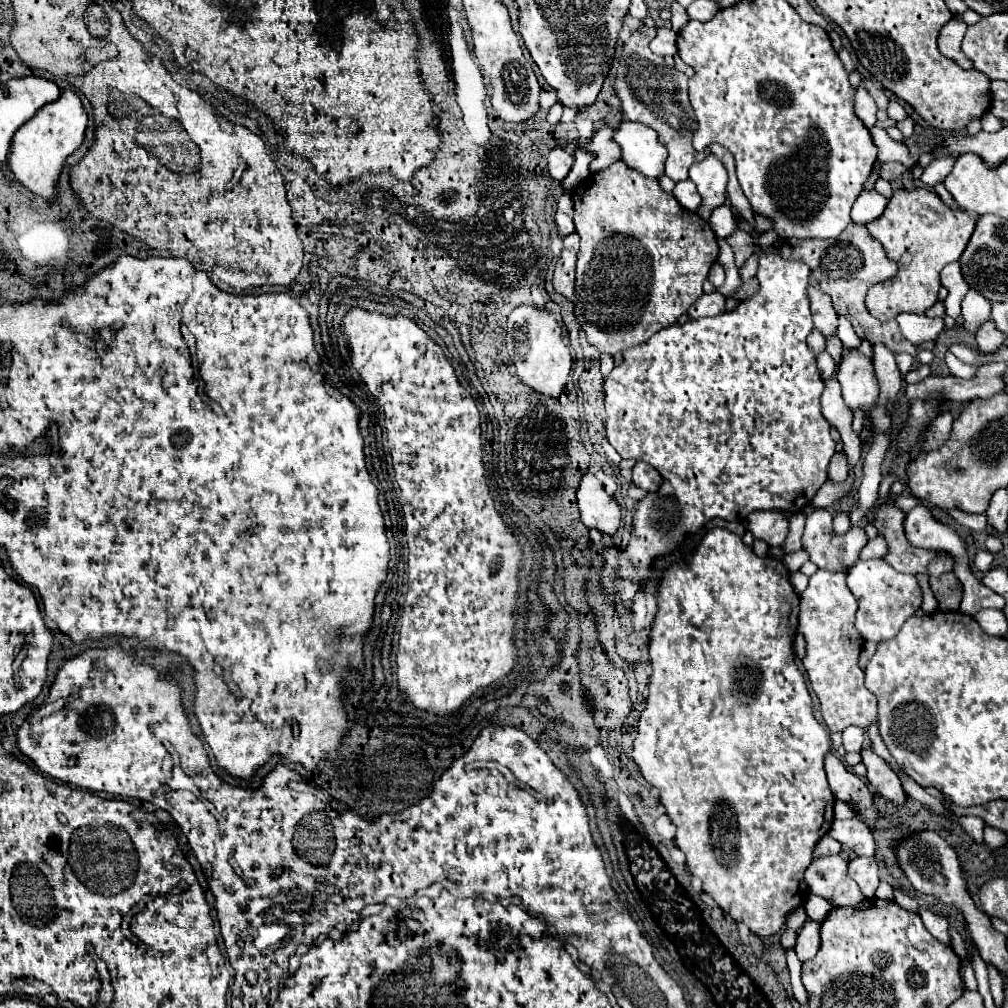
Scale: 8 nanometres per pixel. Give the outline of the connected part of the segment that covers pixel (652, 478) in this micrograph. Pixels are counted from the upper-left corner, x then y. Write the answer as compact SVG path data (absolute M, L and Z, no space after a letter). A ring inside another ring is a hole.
M636 463L632 469L632 483L644 491L656 491L662 485L662 475L646 463Z

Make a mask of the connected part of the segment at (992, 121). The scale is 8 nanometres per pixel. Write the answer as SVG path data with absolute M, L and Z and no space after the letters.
M990 111L983 116L982 130L993 133L1000 130L1003 127L1001 120L996 118Z

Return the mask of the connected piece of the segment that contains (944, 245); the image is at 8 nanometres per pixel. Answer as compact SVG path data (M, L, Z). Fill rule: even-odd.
M896 189L890 197L884 213L876 219L866 223L870 237L882 243L890 261L898 265L898 273L894 279L878 283L870 287L866 295L866 309L878 321L890 321L900 313L916 313L924 315L938 301L940 271L944 265L958 261L962 251L968 245L968 239L976 227L976 215L968 211L952 211L948 209L940 197L926 189Z

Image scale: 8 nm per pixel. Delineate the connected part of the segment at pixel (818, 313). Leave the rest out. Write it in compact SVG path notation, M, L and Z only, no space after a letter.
M810 287L808 291L810 303L812 303L812 319L814 319L814 329L820 331L826 339L836 335L838 329L838 315L830 303L830 297L822 295L822 291Z

